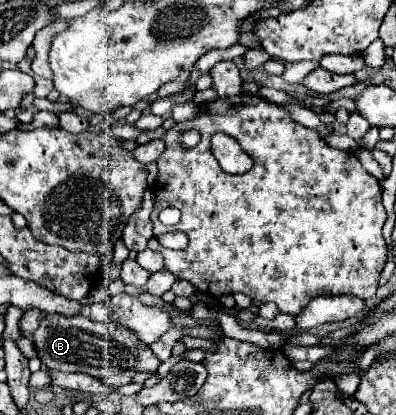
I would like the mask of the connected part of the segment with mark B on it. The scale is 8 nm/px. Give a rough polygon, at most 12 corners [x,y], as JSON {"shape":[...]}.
{"shape":[[48,313],[42,365],[92,377],[156,373],[160,359],[120,323]]}

